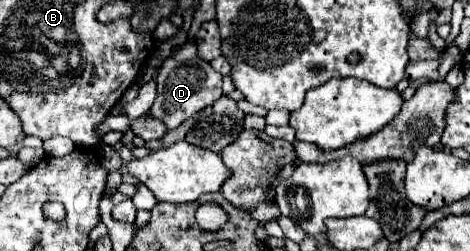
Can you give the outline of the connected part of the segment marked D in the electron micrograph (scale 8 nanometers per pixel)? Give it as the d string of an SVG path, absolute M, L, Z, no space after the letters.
M194 41L182 45L174 57L168 57L162 63L162 69L156 79L160 79L160 87L158 87L158 97L150 107L150 115L154 119L160 119L166 125L166 129L176 129L190 115L198 113L200 109L222 97L222 75L214 71L210 63L200 61L200 57L196 55Z

